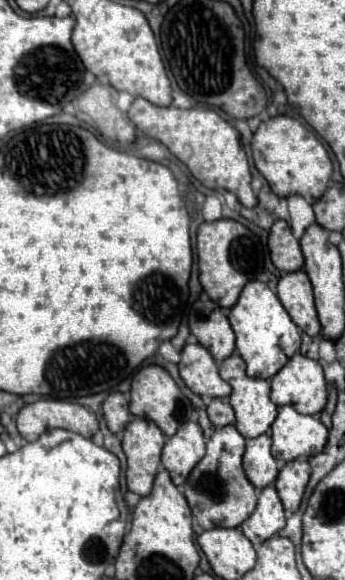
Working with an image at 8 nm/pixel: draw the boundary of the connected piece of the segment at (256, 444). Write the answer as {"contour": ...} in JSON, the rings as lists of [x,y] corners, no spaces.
{"contour":[[[268,434],[246,440],[244,472],[256,488],[270,486],[278,476],[278,466],[271,454],[272,440]]]}

